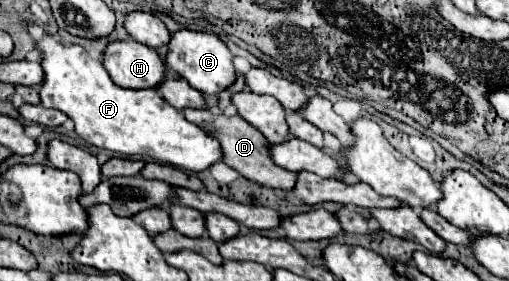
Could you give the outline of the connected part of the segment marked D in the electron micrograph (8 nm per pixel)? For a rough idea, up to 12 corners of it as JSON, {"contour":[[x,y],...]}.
{"contour":[[186,109],[216,137],[224,163],[264,187],[290,191],[296,175],[268,155],[270,143],[240,115]]}

